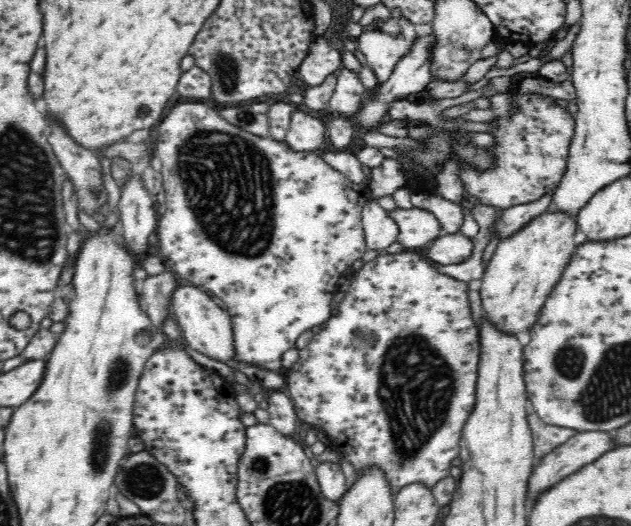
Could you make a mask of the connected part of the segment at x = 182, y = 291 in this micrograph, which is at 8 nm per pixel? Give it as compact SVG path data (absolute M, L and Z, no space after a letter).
M185 283L178 287L172 295L170 308L181 332L190 347L208 356L216 362L235 360L235 346L233 346L233 326L230 315L210 298L210 293L201 287Z

